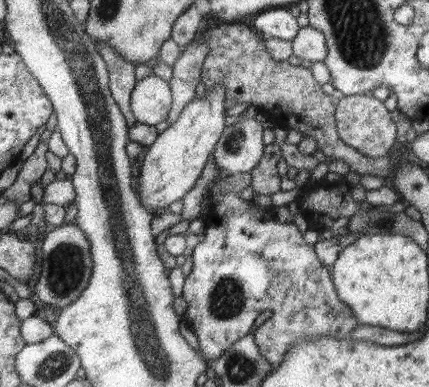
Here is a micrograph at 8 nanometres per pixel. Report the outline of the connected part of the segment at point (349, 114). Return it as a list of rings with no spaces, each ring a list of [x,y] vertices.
[[[340,96],[336,108],[339,138],[369,158],[385,158],[395,144],[397,129],[390,111],[375,97]]]

